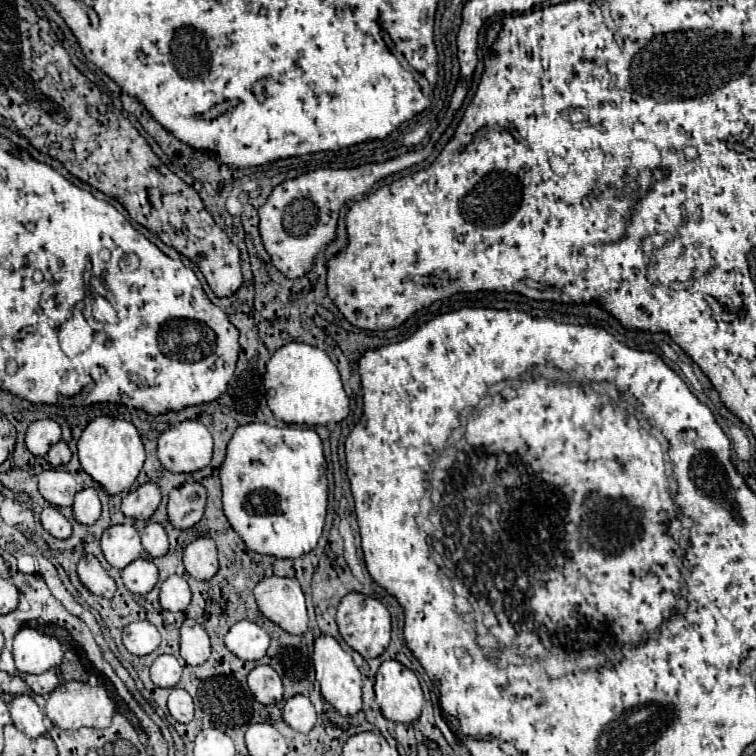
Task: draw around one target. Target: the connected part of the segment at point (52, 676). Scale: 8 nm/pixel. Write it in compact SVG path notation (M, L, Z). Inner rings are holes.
M54 669L46 671L46 673L40 673L40 675L22 675L22 679L26 681L26 685L36 695L48 695L48 693L52 693L60 685L60 679L58 679Z

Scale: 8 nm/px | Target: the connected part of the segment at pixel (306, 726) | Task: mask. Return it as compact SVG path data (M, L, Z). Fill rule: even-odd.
M294 695L292 699L288 699L282 717L298 733L308 733L316 725L316 711L310 699L304 695Z

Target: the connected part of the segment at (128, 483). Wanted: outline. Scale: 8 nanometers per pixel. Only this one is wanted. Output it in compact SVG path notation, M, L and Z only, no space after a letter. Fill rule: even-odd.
M96 417L78 439L78 459L84 473L88 473L108 495L118 495L134 485L144 465L144 445L132 423L112 417Z

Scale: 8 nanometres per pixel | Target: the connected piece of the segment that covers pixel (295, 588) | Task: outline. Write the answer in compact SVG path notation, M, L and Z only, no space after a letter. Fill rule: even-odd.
M266 577L254 587L258 609L272 623L290 635L302 635L308 629L304 593L296 579Z

